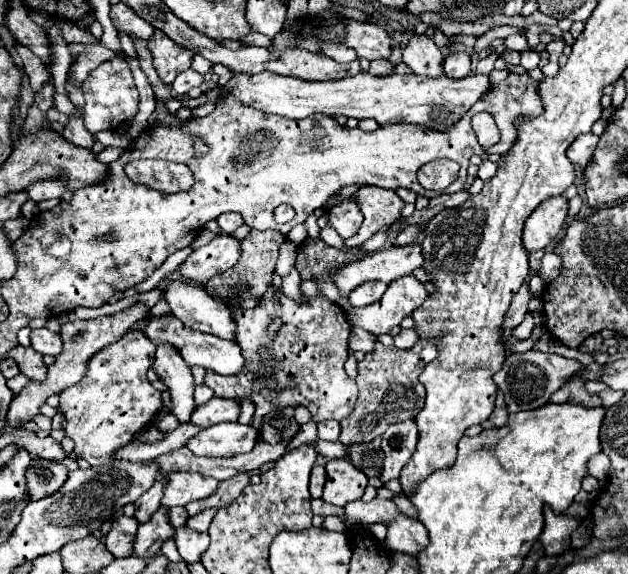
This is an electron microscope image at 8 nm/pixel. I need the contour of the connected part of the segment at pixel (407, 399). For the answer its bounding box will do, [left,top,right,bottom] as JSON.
[339,339,437,445]

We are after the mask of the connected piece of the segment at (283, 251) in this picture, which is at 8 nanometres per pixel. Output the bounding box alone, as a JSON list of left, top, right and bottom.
[277,239,297,277]

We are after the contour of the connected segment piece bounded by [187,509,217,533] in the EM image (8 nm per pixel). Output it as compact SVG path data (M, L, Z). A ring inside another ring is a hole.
M205 509L205 511L201 511L201 513L197 513L195 517L189 517L189 521L187 521L187 525L191 527L191 529L197 529L197 531L207 531L209 529L209 525L211 525L211 519L215 517L215 513L217 513L217 509Z

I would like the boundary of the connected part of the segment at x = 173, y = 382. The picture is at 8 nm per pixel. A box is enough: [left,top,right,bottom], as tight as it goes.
[153,345,197,423]

